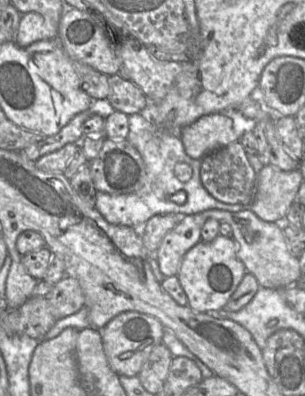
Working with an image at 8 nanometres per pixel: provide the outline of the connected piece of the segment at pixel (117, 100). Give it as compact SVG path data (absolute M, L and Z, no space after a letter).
M120 75L108 76L110 91L105 101L105 107L116 110L127 116L142 112L148 102L142 90L131 80Z

